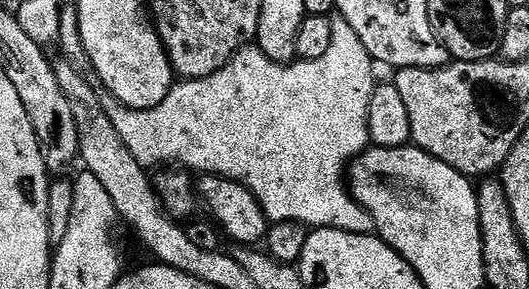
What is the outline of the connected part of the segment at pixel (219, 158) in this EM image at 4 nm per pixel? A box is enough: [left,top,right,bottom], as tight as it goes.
[90,16,376,234]

